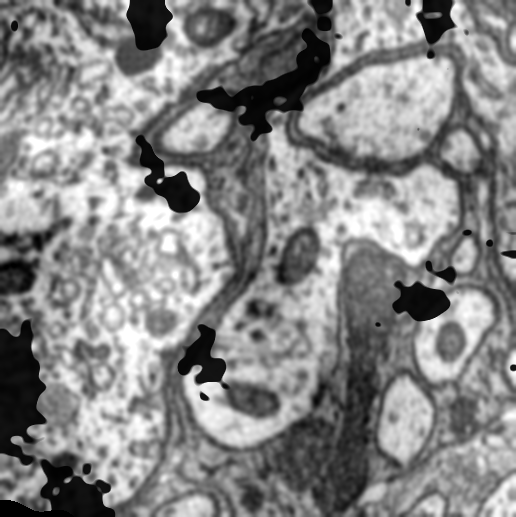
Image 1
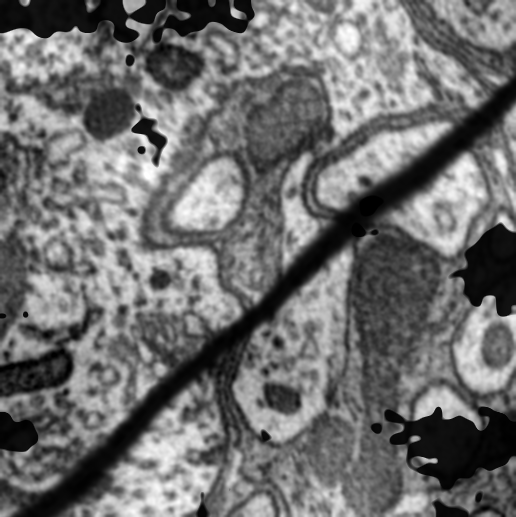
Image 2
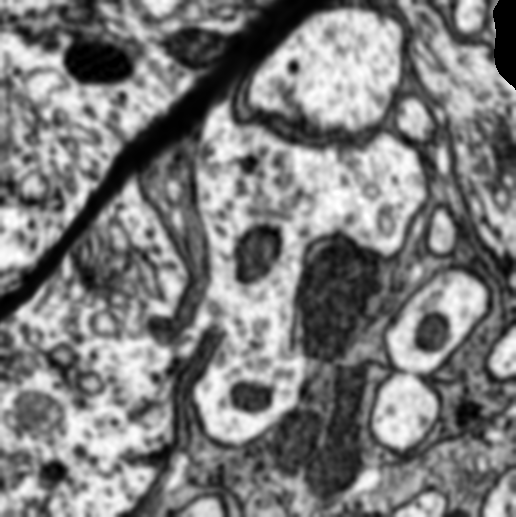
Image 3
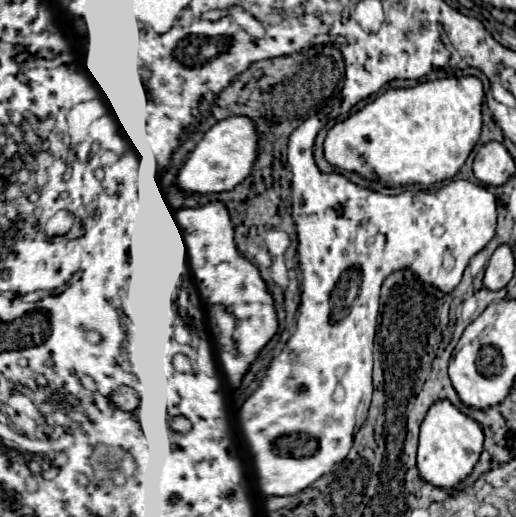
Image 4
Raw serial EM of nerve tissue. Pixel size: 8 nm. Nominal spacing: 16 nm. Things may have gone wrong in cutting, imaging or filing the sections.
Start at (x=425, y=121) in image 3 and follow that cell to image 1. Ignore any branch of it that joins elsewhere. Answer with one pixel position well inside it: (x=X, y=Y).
(x=460, y=151)

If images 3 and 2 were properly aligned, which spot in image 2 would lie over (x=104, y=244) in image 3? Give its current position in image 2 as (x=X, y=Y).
(x=178, y=329)

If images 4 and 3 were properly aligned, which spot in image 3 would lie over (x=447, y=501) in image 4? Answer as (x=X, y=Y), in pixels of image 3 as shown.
(x=399, y=463)

